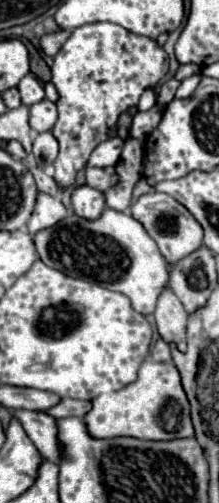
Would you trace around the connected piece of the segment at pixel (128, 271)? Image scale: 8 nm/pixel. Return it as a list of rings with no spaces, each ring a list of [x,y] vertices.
[[[107,207],[103,209],[103,215],[93,221],[67,215],[55,227],[35,233],[33,241],[39,259],[47,267],[63,271],[75,279],[97,283],[109,291],[123,293],[131,299],[131,307],[143,315],[155,311],[157,297],[169,281],[165,259],[155,241],[147,235],[145,227],[137,219],[123,211]]]

